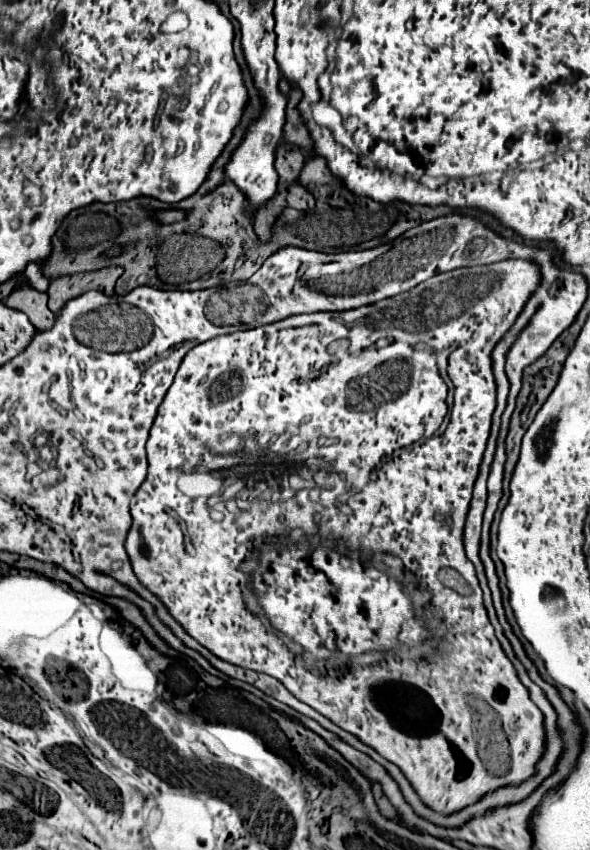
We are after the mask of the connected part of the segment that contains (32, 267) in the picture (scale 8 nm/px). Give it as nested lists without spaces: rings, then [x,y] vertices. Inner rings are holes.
[[[28,263],[25,271],[24,276],[26,277],[27,281],[29,282],[30,286],[35,288],[40,292],[47,292],[47,289],[50,284],[50,280],[45,278],[40,273],[40,266],[36,263]]]

